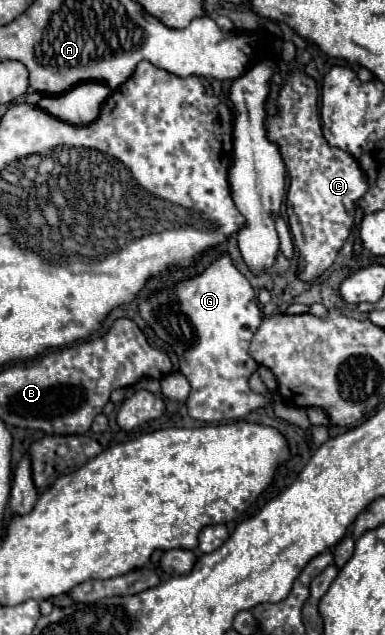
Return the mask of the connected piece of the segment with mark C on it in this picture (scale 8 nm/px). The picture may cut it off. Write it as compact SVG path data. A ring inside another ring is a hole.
M292 72L286 86L280 90L278 116L270 116L266 124L268 138L280 146L290 174L286 212L300 254L298 276L306 282L312 282L332 266L338 250L350 236L358 200L368 192L368 178L354 156L326 142L316 100L316 82L300 72Z

